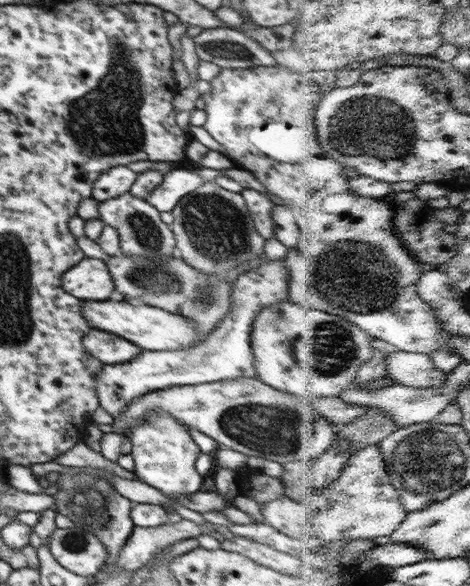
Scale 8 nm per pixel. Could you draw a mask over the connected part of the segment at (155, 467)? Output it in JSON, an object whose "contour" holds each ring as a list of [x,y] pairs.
{"contour":[[[148,412],[142,422],[124,430],[125,440],[132,443],[131,454],[134,459],[134,470],[138,479],[153,489],[160,490],[166,497],[178,498],[186,494],[200,491],[204,476],[196,470],[196,457],[200,447],[192,440],[190,428],[164,414],[164,412]]]}

